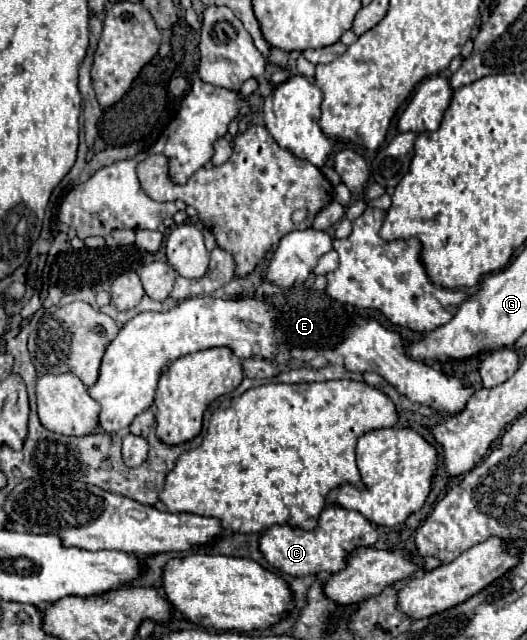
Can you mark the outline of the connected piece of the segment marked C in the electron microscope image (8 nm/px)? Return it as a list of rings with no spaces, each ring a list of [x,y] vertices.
[[[326,506],[320,514],[318,526],[310,532],[292,526],[270,526],[260,536],[260,552],[276,570],[290,576],[310,574],[336,574],[344,568],[344,560],[356,548],[368,548],[378,540],[376,526],[370,524],[360,512],[344,510],[340,506]]]

